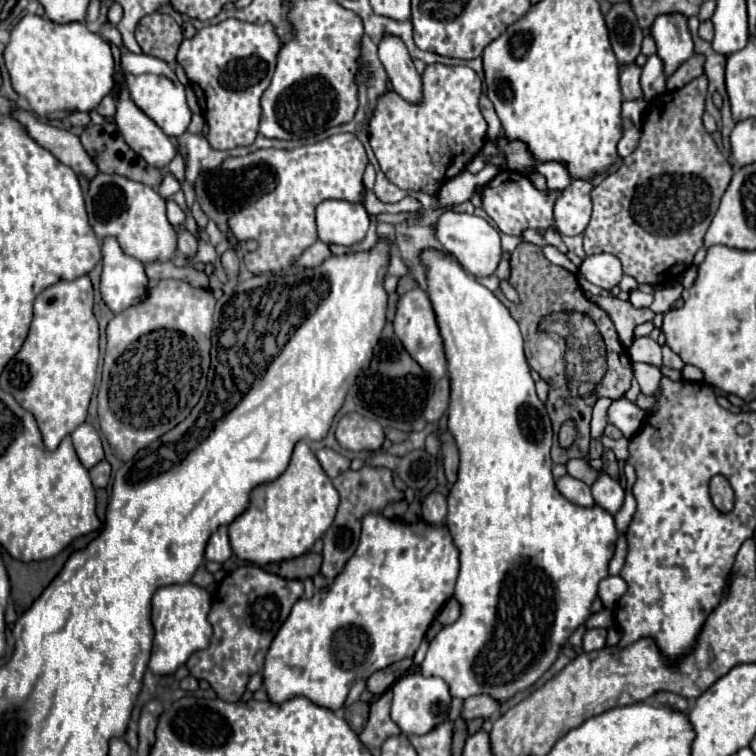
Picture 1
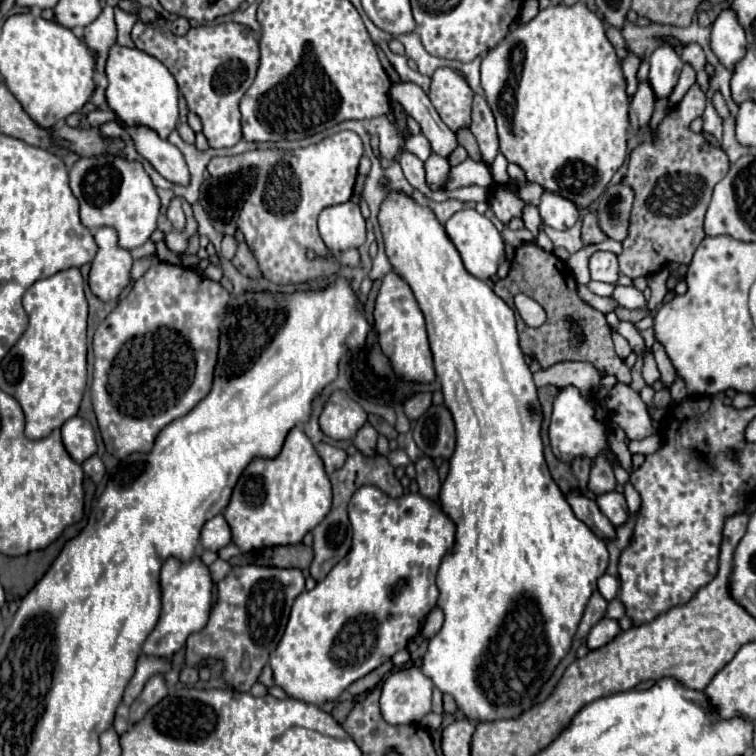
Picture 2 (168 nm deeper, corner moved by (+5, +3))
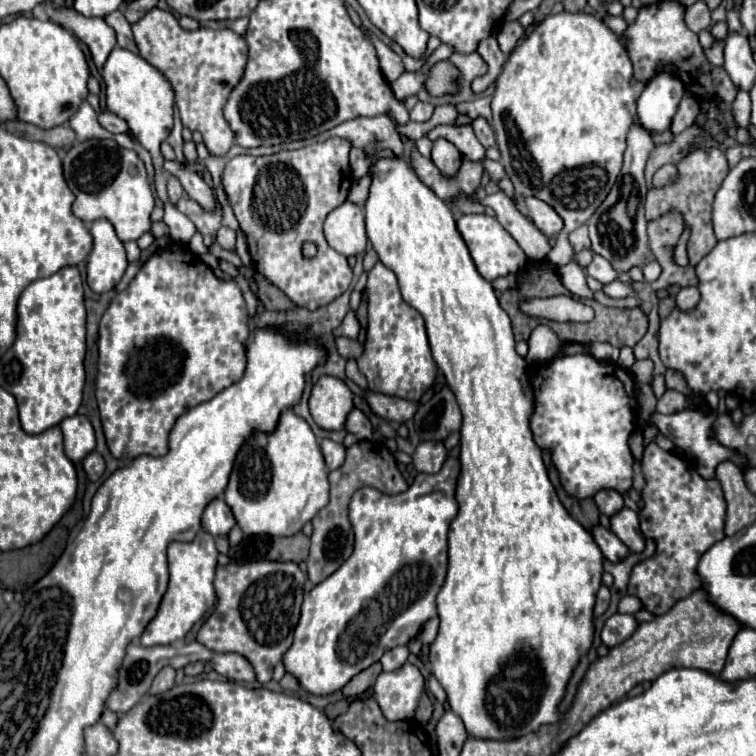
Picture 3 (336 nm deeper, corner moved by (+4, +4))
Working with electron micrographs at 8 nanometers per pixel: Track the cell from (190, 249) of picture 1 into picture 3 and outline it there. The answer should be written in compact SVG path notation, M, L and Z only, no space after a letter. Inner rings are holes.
M174 175L168 177L168 195L170 195L172 205L176 205L176 201L182 197L182 185L180 185L180 181Z

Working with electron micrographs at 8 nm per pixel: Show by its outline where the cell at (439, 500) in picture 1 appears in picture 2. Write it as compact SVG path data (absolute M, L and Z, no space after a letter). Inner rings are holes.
M421 458L417 464L417 484L419 484L419 494L429 498L429 500L437 500L439 498L439 490L441 490L441 482L437 476L437 470L433 468L431 458Z

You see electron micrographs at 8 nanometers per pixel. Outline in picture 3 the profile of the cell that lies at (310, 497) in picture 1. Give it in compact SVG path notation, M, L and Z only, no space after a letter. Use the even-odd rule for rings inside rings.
M284 409L274 431L262 433L254 431L244 445L240 447L234 469L230 473L228 487L224 491L224 499L230 505L238 525L246 535L294 535L302 529L304 523L308 523L320 507L328 505L328 469L324 465L324 457L320 451L320 445L310 429L310 425L298 417L292 409Z

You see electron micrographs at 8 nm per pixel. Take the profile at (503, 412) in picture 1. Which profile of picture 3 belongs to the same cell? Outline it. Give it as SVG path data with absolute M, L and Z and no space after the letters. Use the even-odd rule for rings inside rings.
M392 155L392 157L378 157L376 161L370 163L370 171L368 171L372 183L370 183L370 191L368 191L368 199L364 205L366 211L366 233L368 239L374 247L374 251L378 253L378 259L384 263L376 263L372 267L372 271L368 273L368 285L366 285L366 293L368 293L368 329L366 329L366 343L364 343L364 351L358 357L358 369L360 373L366 377L368 387L372 391L378 393L386 393L386 395L396 395L408 401L420 401L420 397L434 385L436 379L436 363L440 367L440 371L446 377L446 383L450 385L450 389L454 391L460 411L462 411L462 429L460 429L460 479L458 479L458 487L456 487L456 501L460 505L456 519L450 525L450 535L448 535L448 575L444 581L444 587L440 589L438 597L436 597L436 607L438 607L438 617L440 617L440 631L436 641L430 645L430 665L432 665L432 673L436 675L436 679L440 681L440 685L444 687L446 695L448 695L448 703L450 709L464 721L466 731L470 737L478 737L478 739L518 739L524 737L528 733L534 733L540 729L540 725L548 725L548 723L558 723L560 713L558 713L558 705L566 693L568 681L572 677L572 671L576 669L578 661L582 655L586 655L592 647L594 641L594 599L596 599L596 591L602 583L602 551L596 547L592 535L576 521L568 515L568 511L564 509L564 505L560 503L554 485L548 479L548 471L544 467L542 461L542 451L538 449L538 445L532 439L532 431L530 431L530 415L532 415L532 407L534 407L534 397L532 397L532 389L530 389L530 381L526 375L526 361L516 353L514 345L514 335L512 335L512 323L506 315L506 311L498 305L496 293L492 289L492 285L478 273L470 251L456 227L456 219L452 217L452 209L446 205L446 201L442 201L430 187L426 187L418 175L414 173L414 169L400 157L400 155Z

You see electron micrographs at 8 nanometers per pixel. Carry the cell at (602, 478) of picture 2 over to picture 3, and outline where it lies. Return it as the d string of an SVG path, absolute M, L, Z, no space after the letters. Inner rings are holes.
M598 491L598 493L594 495L594 501L596 501L600 513L604 513L606 517L616 515L616 513L624 507L622 497L620 497L616 491Z

